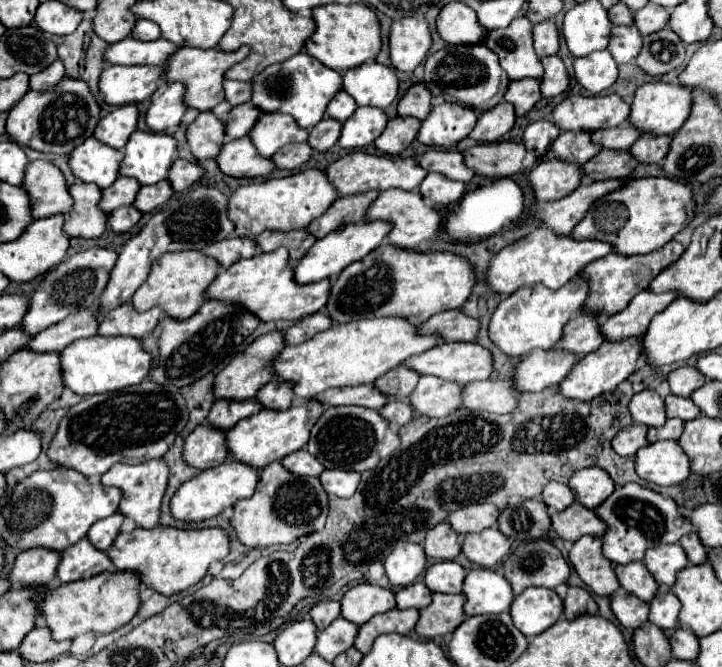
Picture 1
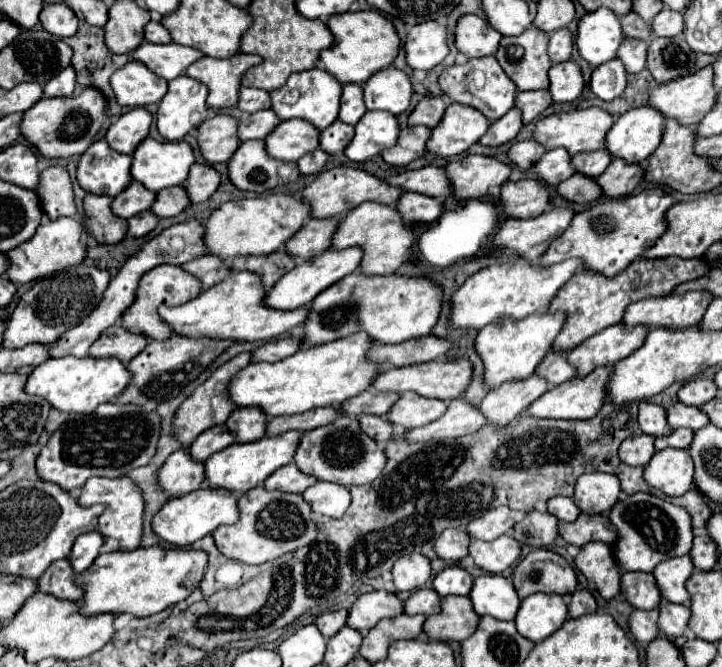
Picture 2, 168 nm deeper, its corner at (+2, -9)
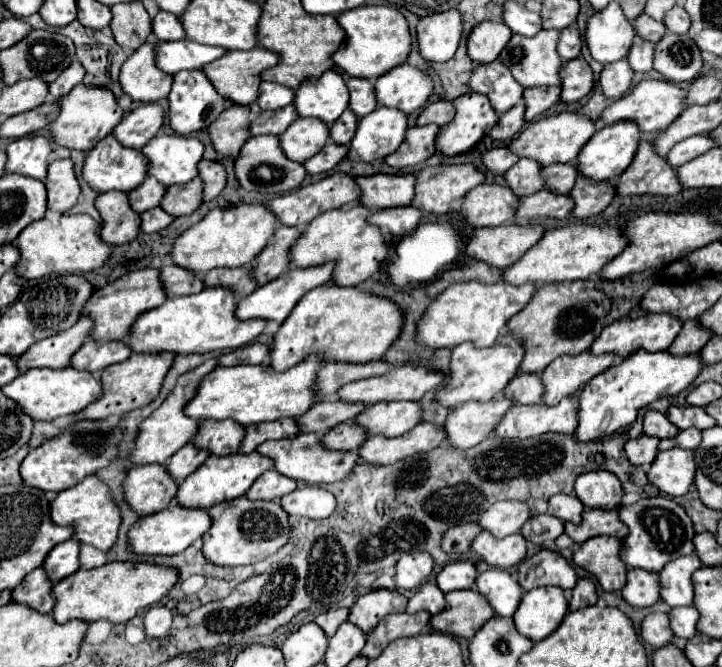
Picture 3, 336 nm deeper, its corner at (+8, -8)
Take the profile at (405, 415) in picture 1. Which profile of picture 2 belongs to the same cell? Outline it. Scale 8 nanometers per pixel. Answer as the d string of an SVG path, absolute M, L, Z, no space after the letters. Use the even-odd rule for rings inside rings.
M362 415L358 423L362 425L362 431L366 431L368 437L374 437L374 441L378 443L386 443L392 439L392 423L388 423L384 417Z

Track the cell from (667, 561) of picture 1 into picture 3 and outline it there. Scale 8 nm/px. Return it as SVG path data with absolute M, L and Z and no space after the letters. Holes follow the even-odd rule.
M696 554L676 558L668 562L660 572L660 596L668 606L690 606L694 592L692 592L692 582L690 576L694 570L698 570L702 564Z

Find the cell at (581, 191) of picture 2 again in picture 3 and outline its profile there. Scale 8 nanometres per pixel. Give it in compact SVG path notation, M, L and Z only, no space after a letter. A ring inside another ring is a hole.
M544 188L520 200L520 206L516 210L516 222L526 222L526 218L568 218L572 214L572 208L574 200L568 194L554 194Z

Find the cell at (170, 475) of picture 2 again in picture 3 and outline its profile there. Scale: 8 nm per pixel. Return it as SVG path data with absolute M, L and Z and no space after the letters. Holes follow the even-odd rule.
M164 464L134 466L124 480L126 500L138 514L152 514L168 508L178 494L178 482Z

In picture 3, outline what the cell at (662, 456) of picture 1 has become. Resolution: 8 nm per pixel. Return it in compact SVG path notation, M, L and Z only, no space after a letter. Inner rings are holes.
M670 448L658 452L652 468L648 470L648 480L670 496L682 496L688 492L694 480L694 452L682 448Z

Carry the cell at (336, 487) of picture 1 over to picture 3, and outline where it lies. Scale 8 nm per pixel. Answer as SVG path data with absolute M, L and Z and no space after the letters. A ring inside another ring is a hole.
M304 486L280 498L282 508L292 516L322 520L336 510L336 498L320 486Z

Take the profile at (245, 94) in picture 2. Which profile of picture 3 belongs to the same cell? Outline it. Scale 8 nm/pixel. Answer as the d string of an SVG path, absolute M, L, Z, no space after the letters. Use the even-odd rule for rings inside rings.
M260 82L260 96L258 106L260 110L278 110L292 104L294 90L280 86L276 82Z

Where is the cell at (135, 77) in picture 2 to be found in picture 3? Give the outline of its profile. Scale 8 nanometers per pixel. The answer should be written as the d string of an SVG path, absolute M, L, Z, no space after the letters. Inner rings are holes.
M144 44L122 64L120 86L136 102L156 102L172 88L172 76L160 72L152 60L154 48L154 44Z

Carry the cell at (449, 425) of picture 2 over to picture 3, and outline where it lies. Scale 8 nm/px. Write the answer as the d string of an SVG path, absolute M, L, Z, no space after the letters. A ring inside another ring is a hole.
M420 422L410 432L388 438L388 436L370 436L360 448L360 462L370 464L394 464L404 456L412 456L416 452L428 452L448 440L446 430L432 422Z

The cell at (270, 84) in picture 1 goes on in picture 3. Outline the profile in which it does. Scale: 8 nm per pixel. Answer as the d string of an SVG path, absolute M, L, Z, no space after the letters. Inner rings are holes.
M326 70L318 78L306 78L294 90L298 116L312 116L332 124L348 108L348 88L336 70Z

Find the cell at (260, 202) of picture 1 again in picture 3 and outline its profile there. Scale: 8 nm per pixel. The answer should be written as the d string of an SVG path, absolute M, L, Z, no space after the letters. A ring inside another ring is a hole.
M238 204L226 208L212 208L198 224L182 232L172 248L172 262L188 268L196 274L206 274L218 266L248 266L266 248L268 240L276 232L278 218L268 212L264 204Z

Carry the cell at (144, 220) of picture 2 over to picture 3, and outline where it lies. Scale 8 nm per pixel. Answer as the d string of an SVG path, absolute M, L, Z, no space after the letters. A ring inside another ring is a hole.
M152 208L152 210L144 212L144 214L140 214L140 218L142 218L140 230L142 230L142 232L148 232L148 234L166 228L166 226L174 220L174 218L172 218L170 214L166 214L162 208Z

